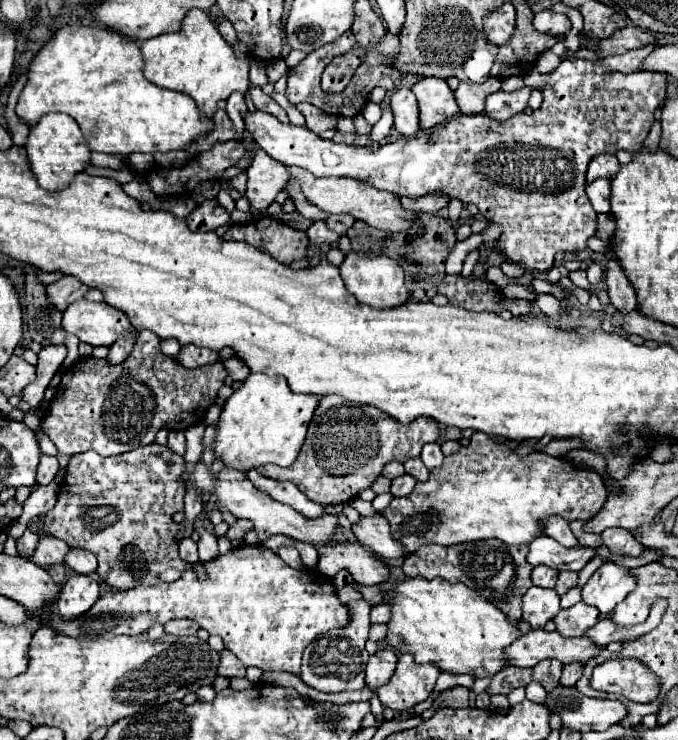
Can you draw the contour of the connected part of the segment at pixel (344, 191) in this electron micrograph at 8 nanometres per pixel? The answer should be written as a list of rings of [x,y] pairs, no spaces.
[[[292,166],[288,170],[290,170],[290,178],[300,184],[300,190],[306,196],[306,200],[310,204],[318,206],[326,214],[350,214],[358,220],[368,222],[374,228],[388,230],[388,232],[406,230],[412,224],[412,218],[416,218],[416,214],[406,212],[400,206],[396,194],[380,192],[374,186],[368,186],[366,182],[358,182],[358,180],[352,180],[352,178],[316,178],[308,170],[302,170],[302,168],[296,168],[296,166]]]

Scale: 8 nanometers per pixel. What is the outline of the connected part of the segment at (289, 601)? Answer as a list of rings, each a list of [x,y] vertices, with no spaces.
[[[240,546],[234,548],[226,556],[216,556],[214,560],[204,564],[208,570],[208,580],[200,582],[194,570],[186,570],[174,582],[160,582],[154,586],[138,586],[132,590],[110,590],[100,596],[96,604],[80,618],[64,620],[58,612],[38,612],[32,618],[42,620],[56,632],[62,632],[70,638],[80,636],[100,636],[100,634],[142,634],[148,626],[158,620],[166,624],[174,618],[192,618],[200,624],[200,628],[216,634],[224,640],[224,646],[240,658],[244,666],[256,666],[260,670],[286,670],[292,674],[300,672],[300,658],[304,648],[320,634],[340,628],[348,624],[348,610],[336,598],[336,588],[332,580],[320,572],[302,572],[290,568],[278,554],[270,552],[264,546]]]

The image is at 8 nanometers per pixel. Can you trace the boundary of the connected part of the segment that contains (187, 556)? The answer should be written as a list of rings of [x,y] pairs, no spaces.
[[[186,538],[186,540],[180,542],[180,558],[184,562],[188,562],[188,564],[198,562],[198,546],[196,546],[196,542],[192,538]]]

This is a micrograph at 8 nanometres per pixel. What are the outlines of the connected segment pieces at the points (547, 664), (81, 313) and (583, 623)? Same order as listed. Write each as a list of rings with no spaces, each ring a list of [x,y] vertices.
[[[544,660],[540,664],[536,664],[532,668],[532,676],[536,682],[540,682],[546,690],[552,690],[558,686],[558,680],[560,680],[560,672],[562,672],[562,664],[556,662],[556,660]]]
[[[82,298],[64,310],[62,328],[90,346],[112,346],[120,336],[132,330],[132,324],[124,312],[106,302]]]
[[[578,602],[556,614],[556,632],[562,636],[584,636],[584,632],[596,624],[600,612],[586,602]]]

